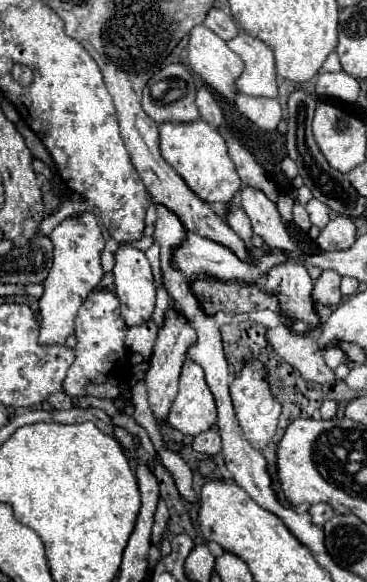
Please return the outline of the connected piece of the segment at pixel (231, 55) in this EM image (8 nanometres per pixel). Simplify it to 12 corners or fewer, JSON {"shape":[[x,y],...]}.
{"shape":[[203,24],[191,30],[189,64],[235,102],[245,64]]}

